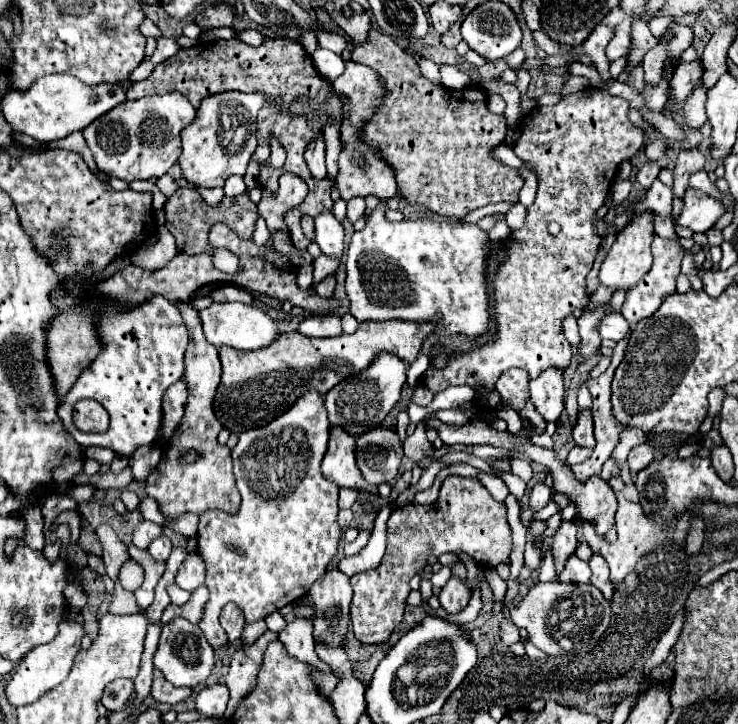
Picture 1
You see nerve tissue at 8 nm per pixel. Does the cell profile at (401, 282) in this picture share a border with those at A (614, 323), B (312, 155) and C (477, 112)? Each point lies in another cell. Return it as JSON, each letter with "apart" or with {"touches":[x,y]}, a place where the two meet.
{"A":"apart","B":"apart","C":{"touches":[451,218]}}

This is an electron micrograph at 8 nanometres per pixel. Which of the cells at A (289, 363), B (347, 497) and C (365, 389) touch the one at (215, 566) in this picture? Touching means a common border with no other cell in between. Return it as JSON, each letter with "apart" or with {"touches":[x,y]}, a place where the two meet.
{"A":{"touches":[286,410]},"B":{"touches":[337,499]},"C":{"touches":[326,412]}}

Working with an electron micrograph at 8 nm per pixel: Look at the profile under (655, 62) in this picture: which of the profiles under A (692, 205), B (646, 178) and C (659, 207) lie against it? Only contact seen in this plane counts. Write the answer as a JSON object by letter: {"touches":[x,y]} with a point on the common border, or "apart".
{"A":"apart","B":"apart","C":"apart"}

